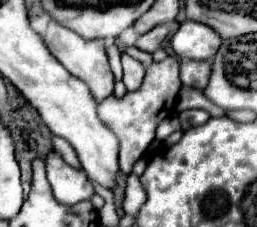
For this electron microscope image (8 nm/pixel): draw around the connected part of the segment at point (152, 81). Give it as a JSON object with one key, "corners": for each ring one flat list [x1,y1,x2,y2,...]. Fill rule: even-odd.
{"corners":[[168,56,166,60,152,62,146,68,146,78,138,90,126,92,122,98,116,98,114,94,110,94,98,104,98,114,110,126,110,130,116,132,116,136,120,140,120,170,124,174,132,172,134,162,144,156,146,148,154,140,156,126,174,110,176,94,178,94,180,86,182,86,182,82,180,82,178,58]]}

